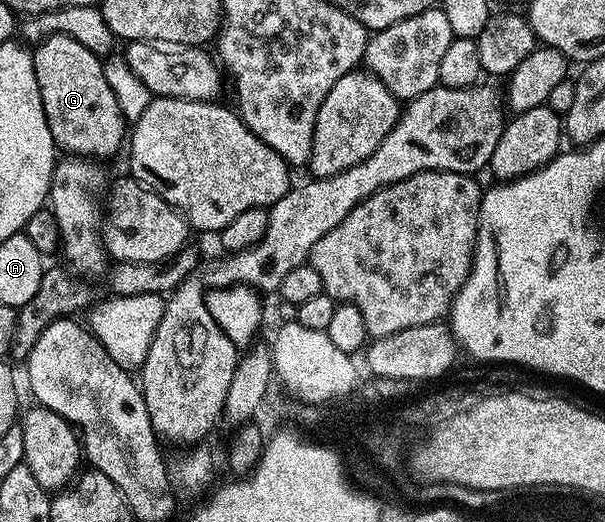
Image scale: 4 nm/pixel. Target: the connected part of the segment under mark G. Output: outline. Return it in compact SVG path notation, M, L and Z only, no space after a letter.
M51 34L48 38L44 39L43 42L39 43L32 50L32 59L34 60L34 76L38 76L38 92L42 92L42 108L46 112L46 124L50 124L50 136L57 144L57 147L65 155L68 156L79 156L82 158L90 158L93 160L105 160L111 154L116 154L120 150L120 145L125 145L126 142L126 119L122 114L121 108L118 106L118 99L114 96L114 91L106 82L106 76L103 75L104 63L94 53L90 52L90 48L86 48L82 44L78 44L78 40L74 40L70 36L65 34Z

